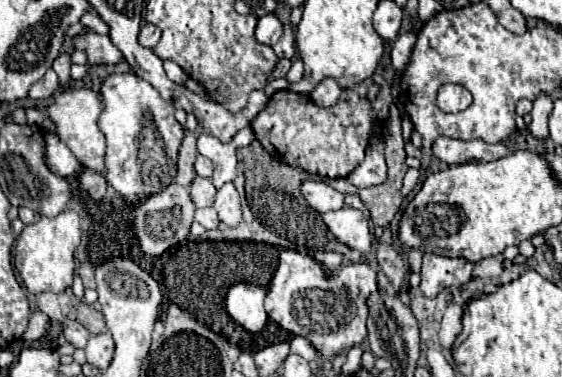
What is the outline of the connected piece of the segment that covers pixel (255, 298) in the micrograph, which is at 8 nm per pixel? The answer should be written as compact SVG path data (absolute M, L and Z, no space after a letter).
M238 283L226 291L224 309L246 331L258 333L264 329L264 325L268 321L268 315L264 309L264 299L266 299L266 291L262 287Z

